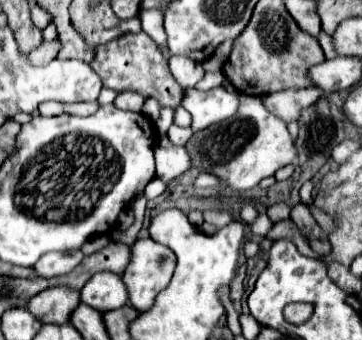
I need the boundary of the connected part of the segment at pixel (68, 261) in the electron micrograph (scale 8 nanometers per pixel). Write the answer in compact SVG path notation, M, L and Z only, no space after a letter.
M76 249L76 251L52 251L48 255L42 255L36 265L32 267L36 275L40 277L58 277L58 275L66 275L70 273L80 261L82 261L82 251Z

